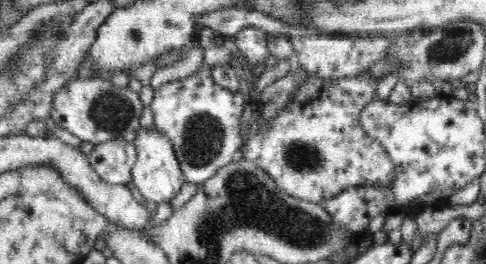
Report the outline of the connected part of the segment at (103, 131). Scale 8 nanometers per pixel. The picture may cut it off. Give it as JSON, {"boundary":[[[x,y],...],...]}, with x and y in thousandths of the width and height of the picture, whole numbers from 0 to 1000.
{"boundary":[[[150,288],[109,367],[103,443],[128,496],[189,545],[208,545],[233,527],[263,527],[276,538],[292,496],[288,451],[294,390],[286,352],[265,341],[263,326],[241,330],[224,295]]]}

